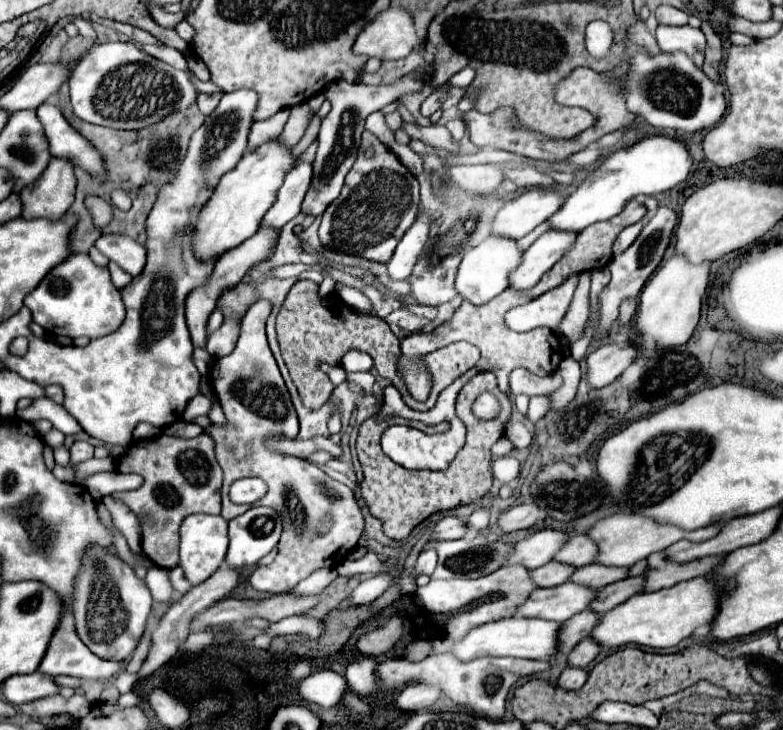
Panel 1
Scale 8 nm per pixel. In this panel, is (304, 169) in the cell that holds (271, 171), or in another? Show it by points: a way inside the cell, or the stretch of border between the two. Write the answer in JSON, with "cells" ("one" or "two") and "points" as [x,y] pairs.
{"cells":"two","points":[[260,227],[265,214],[275,203],[279,188],[283,185],[287,174],[293,168]]}

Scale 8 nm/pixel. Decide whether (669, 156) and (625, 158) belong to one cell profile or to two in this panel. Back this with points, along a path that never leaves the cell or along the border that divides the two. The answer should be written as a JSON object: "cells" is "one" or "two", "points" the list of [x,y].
{"cells":"one","points":[[647,159]]}

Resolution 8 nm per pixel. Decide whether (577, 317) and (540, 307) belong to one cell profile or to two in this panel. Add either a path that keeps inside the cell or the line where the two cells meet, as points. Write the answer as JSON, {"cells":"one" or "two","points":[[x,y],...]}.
{"cells":"two","points":[[562,338],[560,323],[563,321],[577,289],[578,275]]}

